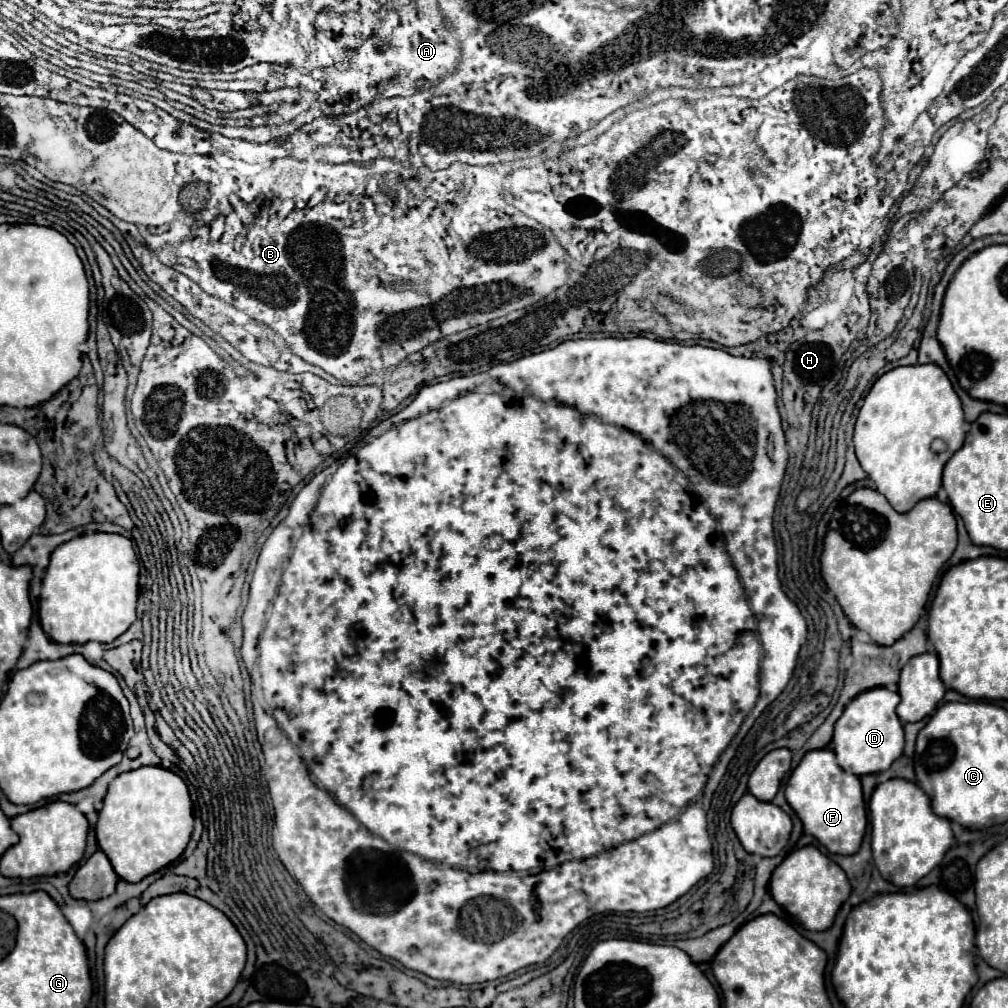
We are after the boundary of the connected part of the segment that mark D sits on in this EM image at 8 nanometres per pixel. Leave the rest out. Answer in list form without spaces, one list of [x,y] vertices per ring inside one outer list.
[[[872,688],[858,694],[844,710],[844,714],[834,724],[832,750],[844,772],[866,776],[886,772],[894,760],[902,756],[904,748],[904,730],[902,722],[896,716],[896,706],[900,696],[888,688]]]

